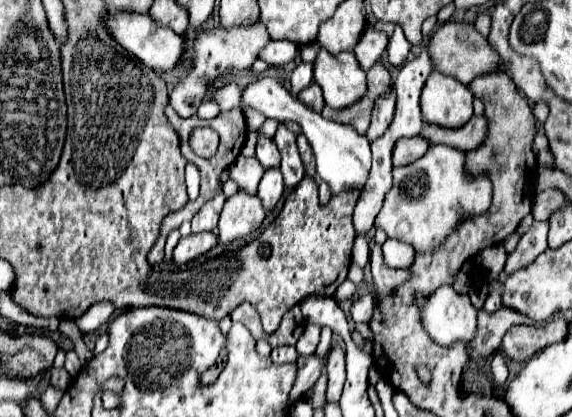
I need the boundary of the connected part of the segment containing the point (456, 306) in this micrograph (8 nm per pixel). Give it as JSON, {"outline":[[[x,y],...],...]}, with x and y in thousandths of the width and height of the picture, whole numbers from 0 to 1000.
{"outline":[[[771,688],[753,712],[733,712],[729,727],[736,736],[736,760],[740,760],[740,779],[743,779],[747,799],[767,827],[792,827],[795,818],[820,823],[820,813],[830,808],[834,746],[823,731],[816,707],[802,707],[792,688]]]}

